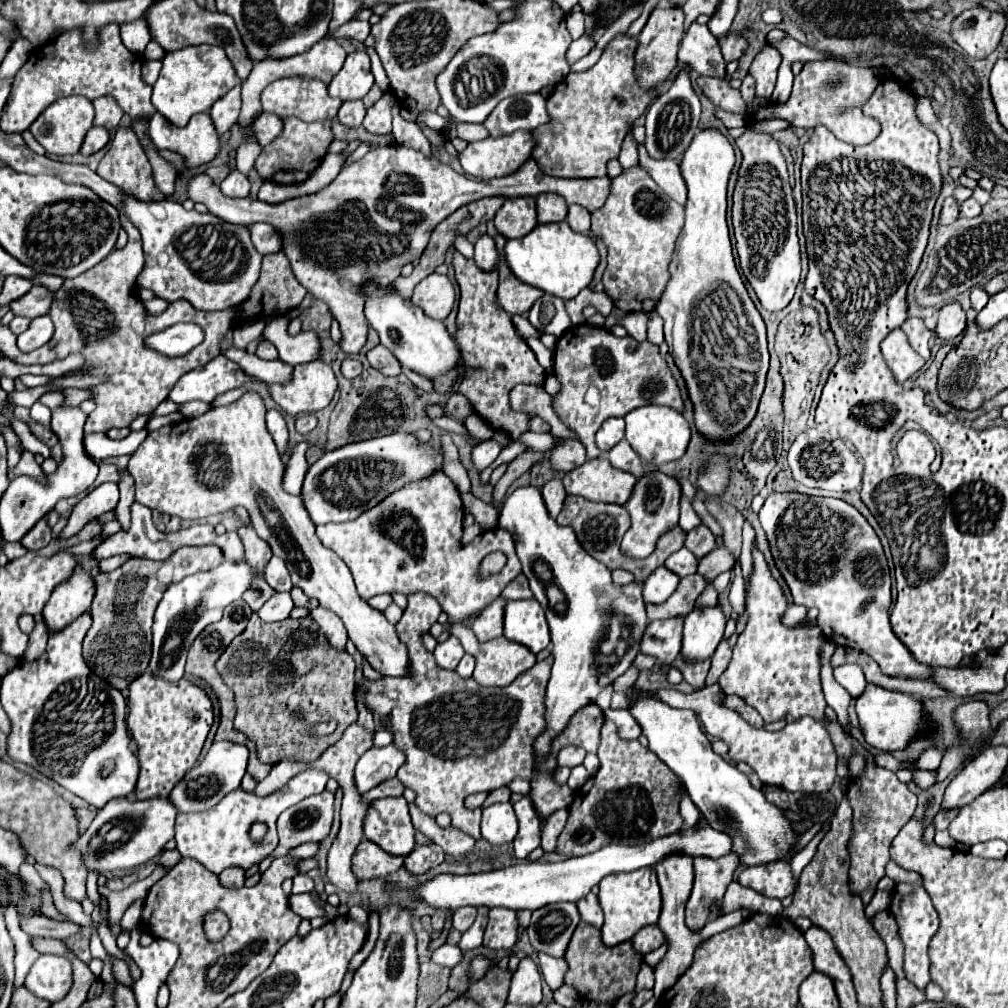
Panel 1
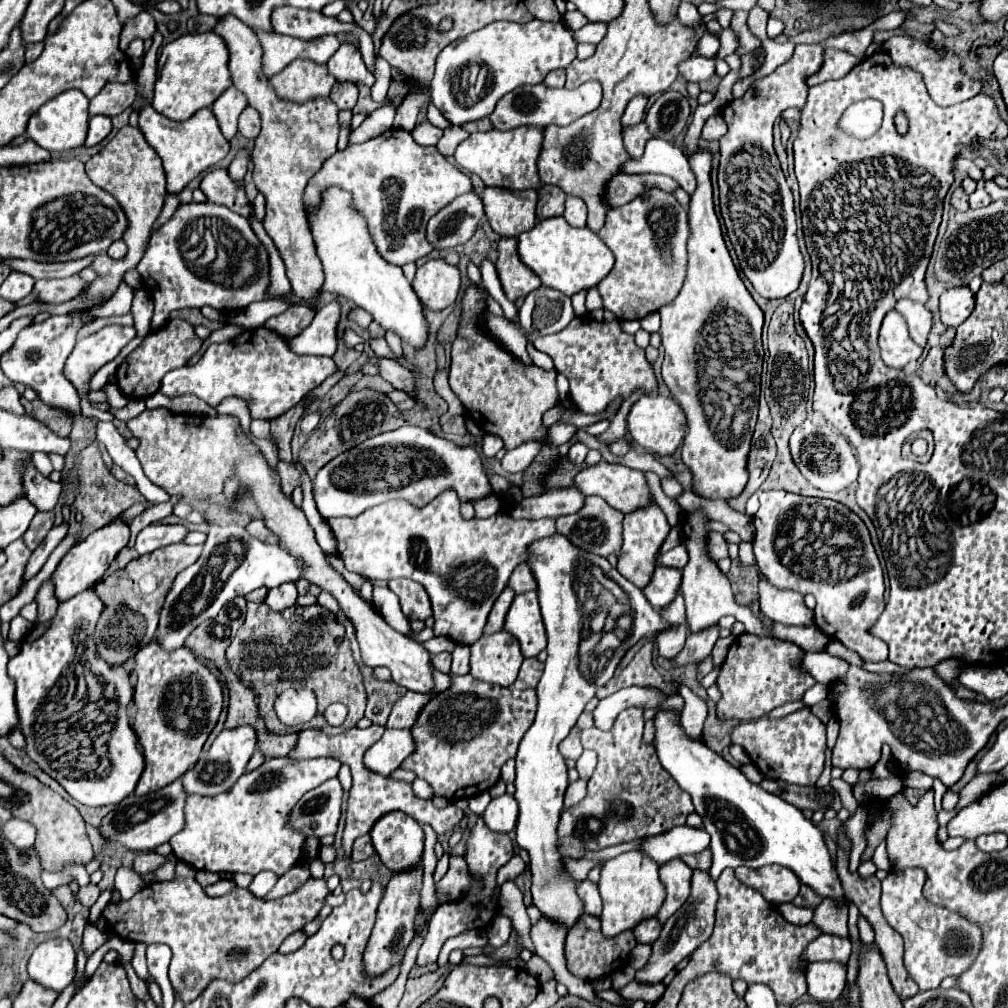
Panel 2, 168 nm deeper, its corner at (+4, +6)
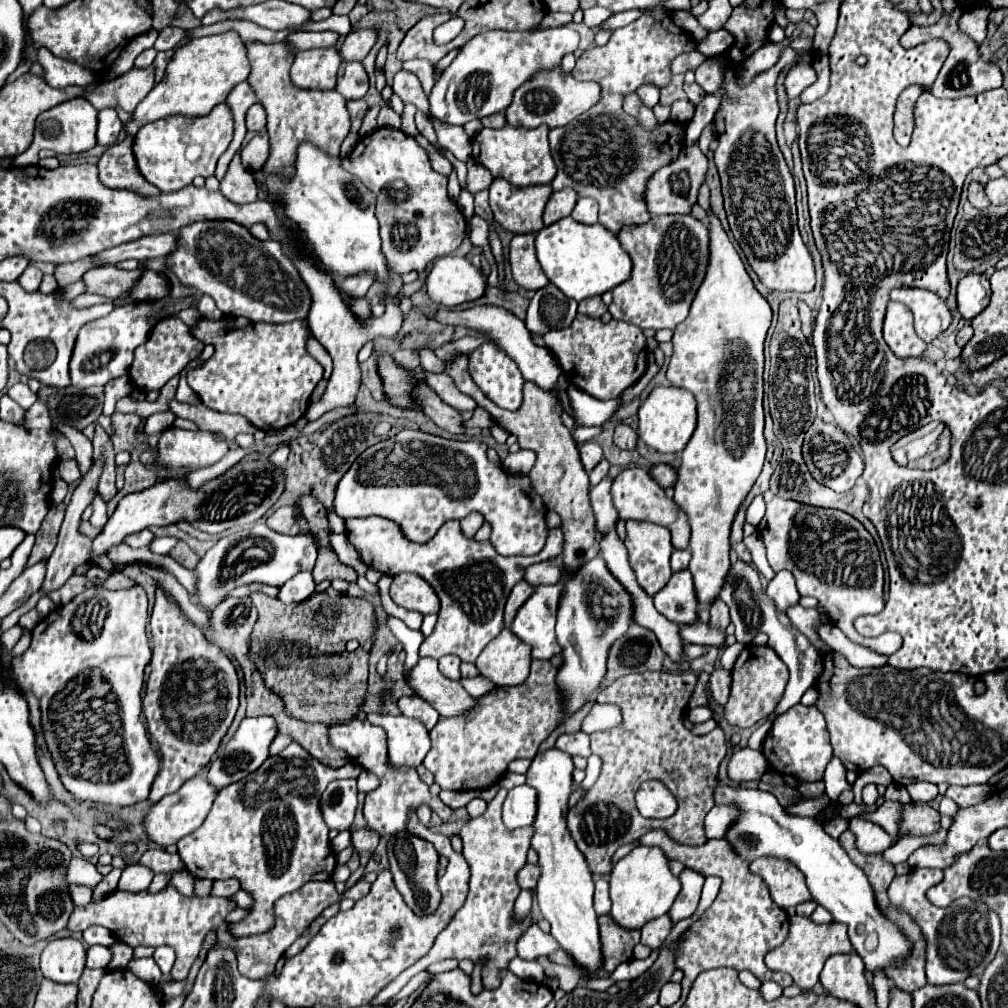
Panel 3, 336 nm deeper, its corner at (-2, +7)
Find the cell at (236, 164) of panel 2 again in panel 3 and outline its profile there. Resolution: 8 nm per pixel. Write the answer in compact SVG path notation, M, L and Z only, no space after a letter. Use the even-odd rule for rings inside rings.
M259 133L251 139L245 149L241 149L241 159L243 159L243 165L249 169L249 171L255 171L255 169L261 169L265 165L269 157L269 135L267 133Z

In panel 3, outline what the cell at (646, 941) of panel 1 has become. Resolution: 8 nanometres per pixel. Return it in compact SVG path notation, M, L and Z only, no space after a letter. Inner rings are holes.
M663 915L659 919L645 923L641 929L641 943L647 945L649 949L659 949L663 945L665 937L669 935L671 927L673 927L673 921L669 919L669 915Z

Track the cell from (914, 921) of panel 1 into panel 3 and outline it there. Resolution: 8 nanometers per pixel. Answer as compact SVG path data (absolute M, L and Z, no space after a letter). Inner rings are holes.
M911 869L907 875L895 877L887 891L895 907L909 909L911 917L919 923L927 939L927 981L931 985L961 983L971 975L983 975L985 967L993 961L999 949L999 917L985 903L973 901L969 897L961 897L959 901L953 901L953 905L945 909L929 903L925 893L929 887L941 883L941 879L943 879L941 869Z

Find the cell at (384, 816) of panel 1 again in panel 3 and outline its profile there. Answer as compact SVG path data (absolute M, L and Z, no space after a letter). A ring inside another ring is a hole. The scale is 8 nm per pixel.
M407 831L397 833L389 845L387 845L389 861L391 861L391 873L395 887L403 895L405 903L411 907L417 915L431 915L437 911L437 903L441 903L441 891L437 887L437 867L439 867L439 853L435 847L415 835L409 835Z

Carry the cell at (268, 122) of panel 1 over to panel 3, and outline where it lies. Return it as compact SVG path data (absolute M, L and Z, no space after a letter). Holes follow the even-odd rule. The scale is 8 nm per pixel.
M255 103L249 111L247 111L247 129L249 131L263 131L267 125L267 115L261 103Z

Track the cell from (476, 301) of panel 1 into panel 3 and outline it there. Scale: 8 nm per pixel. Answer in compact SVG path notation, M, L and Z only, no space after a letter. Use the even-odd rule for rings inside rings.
M457 355L451 361L445 363L445 373L455 381L459 391L473 397L479 407L489 411L493 415L493 421L513 433L519 439L521 449L531 449L537 455L537 461L529 473L535 491L543 499L545 507L551 511L557 511L563 519L563 533L565 533L565 547L563 547L563 567L565 571L577 571L577 567L583 567L589 559L599 555L599 545L595 541L595 517L589 503L589 475L585 473L581 461L579 461L579 449L577 443L571 437L571 431L561 421L561 403L555 395L547 391L539 391L535 383L525 383L523 387L523 405L517 411L505 411L491 403L473 383L467 371L467 355Z

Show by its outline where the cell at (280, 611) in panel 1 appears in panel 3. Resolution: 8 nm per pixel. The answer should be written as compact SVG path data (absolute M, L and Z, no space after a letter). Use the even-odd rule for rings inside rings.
M301 571L281 587L279 599L283 603L297 603L311 597L313 591L315 591L315 581L311 571Z

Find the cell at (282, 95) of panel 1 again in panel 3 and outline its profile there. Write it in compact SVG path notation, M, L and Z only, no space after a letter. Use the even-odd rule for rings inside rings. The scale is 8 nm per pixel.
M335 47L299 51L291 67L291 81L301 89L335 89L341 55Z

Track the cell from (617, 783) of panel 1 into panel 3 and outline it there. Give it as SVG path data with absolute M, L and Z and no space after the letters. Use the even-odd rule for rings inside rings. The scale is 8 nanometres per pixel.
M631 673L597 695L597 703L613 703L625 707L619 727L591 735L591 751L601 757L601 775L595 785L569 809L567 829L575 845L585 855L593 875L609 875L613 869L611 857L617 847L637 841L641 835L663 829L677 843L703 845L703 819L713 807L713 787L717 787L719 765L725 759L725 733L717 727L707 735L693 735L683 725L687 701L695 689L697 675L689 673ZM659 779L675 795L679 809L669 819L645 819L635 807L635 791L643 781Z

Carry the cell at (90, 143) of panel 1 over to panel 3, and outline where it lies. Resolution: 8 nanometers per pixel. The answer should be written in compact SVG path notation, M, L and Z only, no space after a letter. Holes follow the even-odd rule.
M101 109L99 111L99 129L97 129L97 143L99 145L113 145L123 129L115 109Z

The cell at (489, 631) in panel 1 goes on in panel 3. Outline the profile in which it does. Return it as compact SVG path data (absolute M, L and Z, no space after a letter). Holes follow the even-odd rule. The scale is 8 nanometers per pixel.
M519 581L513 587L513 591L511 591L509 599L507 599L507 605L505 605L505 627L511 627L511 623L513 623L515 615L517 615L517 611L519 611L519 607L531 597L533 591L535 591L533 585L529 585L527 581Z

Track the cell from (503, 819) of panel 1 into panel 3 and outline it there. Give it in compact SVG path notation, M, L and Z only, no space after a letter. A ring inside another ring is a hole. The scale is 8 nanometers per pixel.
M529 785L513 787L503 803L503 823L509 829L533 825L537 815L537 793Z

